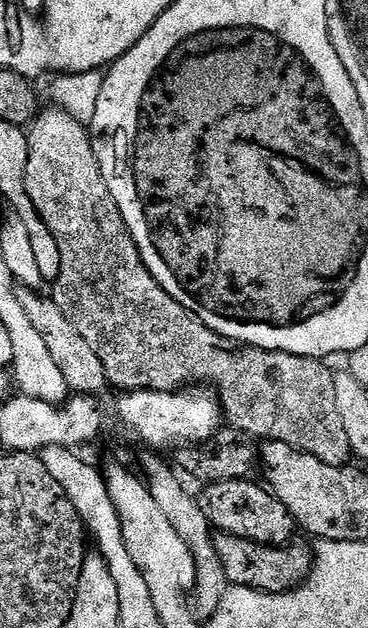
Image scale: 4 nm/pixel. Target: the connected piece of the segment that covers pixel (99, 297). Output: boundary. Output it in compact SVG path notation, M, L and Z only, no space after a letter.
M44 107L36 115L27 132L29 158L25 166L25 190L29 190L29 198L33 202L33 206L37 206L37 214L41 214L49 234L53 234L53 238L57 238L57 250L61 250L61 274L57 274L57 278L53 281L53 288L55 288L55 293L53 293L54 302L61 310L61 314L69 320L73 330L77 330L77 334L81 334L81 338L85 338L85 342L89 342L93 354L97 354L97 358L101 360L101 366L104 367L107 375L108 385L112 389L123 388L119 390L124 393L177 392L186 389L188 386L199 386L206 382L217 393L222 419L230 427L236 428L239 432L244 432L244 434L259 442L269 440L285 442L290 448L296 448L296 450L305 454L313 454L313 458L321 458L321 462L325 462L329 466L346 465L352 459L351 447L349 446L349 437L345 435L345 422L341 422L341 410L337 410L337 390L335 389L335 378L332 369L327 369L323 365L326 363L322 359L313 356L294 356L288 352L270 352L264 348L252 348L250 346L224 346L225 341L222 336L218 336L216 332L209 330L209 326L205 326L205 322L201 322L201 318L197 318L192 312L185 310L185 306L181 306L176 302L151 277L149 270L143 265L141 254L125 226L121 210L117 206L117 202L113 202L113 194L109 194L107 183L103 180L99 163L93 154L88 125L82 124L81 121L70 116L63 108L50 107Z

